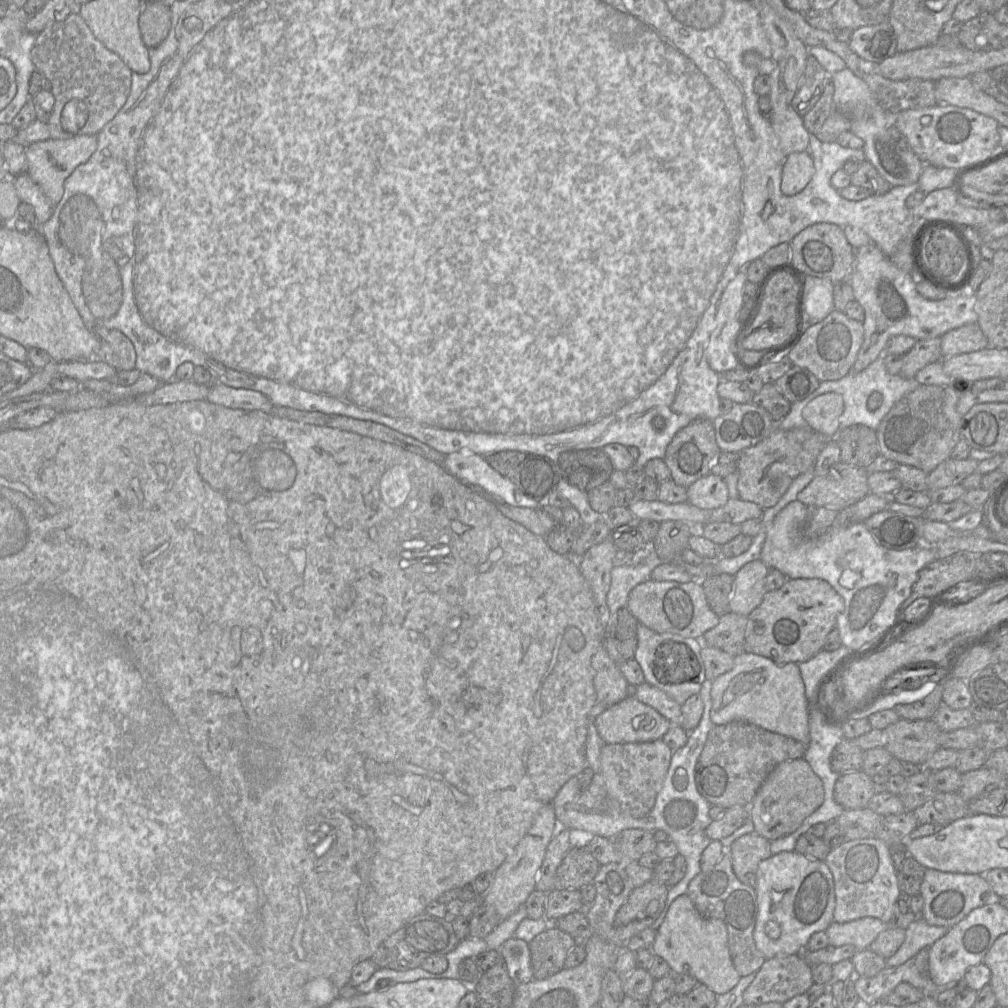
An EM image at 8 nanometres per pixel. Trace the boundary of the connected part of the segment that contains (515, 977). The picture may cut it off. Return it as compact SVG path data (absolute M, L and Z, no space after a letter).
M512 937L502 944L499 953L515 986L533 979L528 943Z

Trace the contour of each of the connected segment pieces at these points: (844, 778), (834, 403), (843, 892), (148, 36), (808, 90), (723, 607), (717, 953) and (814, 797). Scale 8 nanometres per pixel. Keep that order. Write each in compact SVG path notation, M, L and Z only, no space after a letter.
M863 771L840 774L834 787L834 800L844 810L867 808L875 795L872 778Z
M828 392L810 401L803 409L802 416L810 429L826 437L834 437L843 411L842 396L835 392Z
M875 837L844 841L833 848L824 861L834 879L835 922L846 923L873 917L889 923L894 903L901 891L898 885L898 870L891 860L889 846L885 842Z
M158 1L144 2L140 30L141 39L147 48L159 45L167 37L171 24L170 6Z
M809 56L799 87L792 99L794 111L803 117L820 98L828 73L814 56Z
M726 573L711 574L700 582L712 611L718 616L728 612L734 588L734 576Z
M687 894L678 896L670 905L656 931L651 950L654 955L667 961L672 975L688 974L716 995L729 992L741 979L730 956L728 932L724 922L702 916Z
M804 758L782 761L766 777L749 806L754 832L770 841L791 834L823 801L823 783Z

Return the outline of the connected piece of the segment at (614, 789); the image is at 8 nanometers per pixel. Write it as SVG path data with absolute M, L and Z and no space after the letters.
M662 739L604 744L600 754L600 767L607 794L626 814L635 818L647 815L662 787L672 754L673 751Z

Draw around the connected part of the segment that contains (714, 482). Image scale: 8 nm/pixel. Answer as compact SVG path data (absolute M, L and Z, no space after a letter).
M708 474L687 487L687 502L703 510L715 510L730 499L723 478Z

